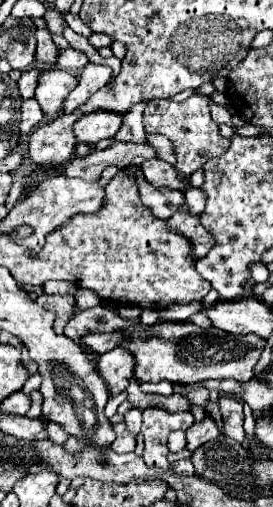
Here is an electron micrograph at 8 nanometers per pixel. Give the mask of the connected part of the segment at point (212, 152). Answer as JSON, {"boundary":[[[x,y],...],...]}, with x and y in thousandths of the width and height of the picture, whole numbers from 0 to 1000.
{"boundary":[[[696,189],[674,201],[637,201],[637,197],[557,197],[527,213],[527,252],[542,264],[601,264],[630,284],[645,300],[645,335],[674,347],[711,343],[725,331],[755,323],[755,316],[784,308],[813,308],[828,292],[842,288],[842,276],[806,268],[799,245],[769,229],[769,209],[762,209],[762,189]]]}

